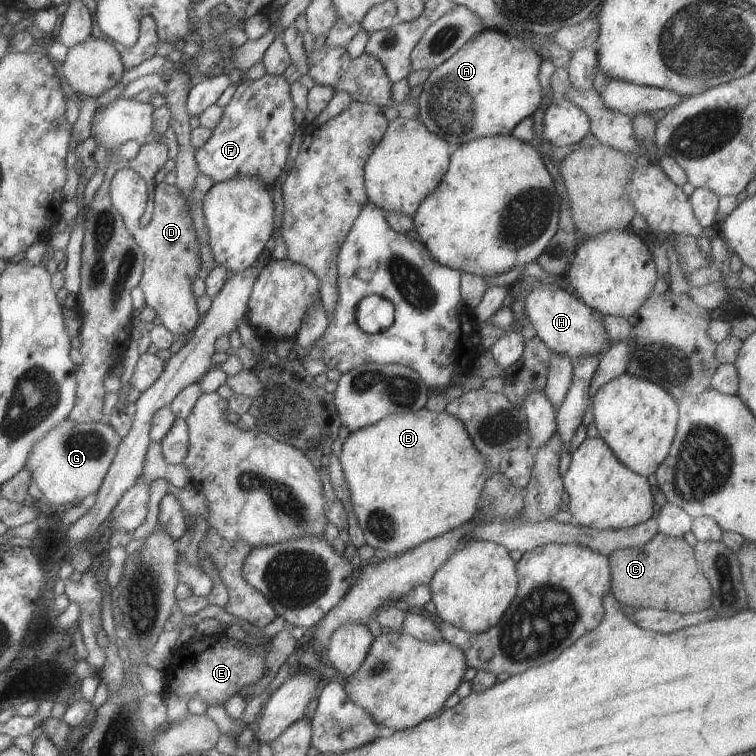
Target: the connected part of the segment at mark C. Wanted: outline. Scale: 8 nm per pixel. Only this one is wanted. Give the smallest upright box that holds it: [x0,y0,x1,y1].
[608,532,711,614]

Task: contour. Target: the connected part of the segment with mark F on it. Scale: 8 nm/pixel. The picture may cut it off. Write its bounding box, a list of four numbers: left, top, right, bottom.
[194,73,296,187]

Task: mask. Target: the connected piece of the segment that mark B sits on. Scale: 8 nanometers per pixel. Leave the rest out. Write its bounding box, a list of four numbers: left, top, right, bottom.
[338,407,487,555]

